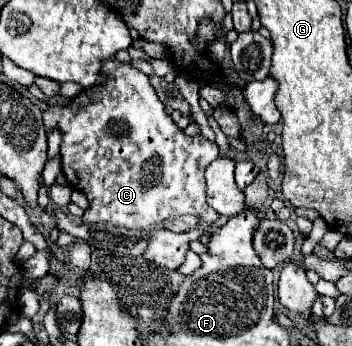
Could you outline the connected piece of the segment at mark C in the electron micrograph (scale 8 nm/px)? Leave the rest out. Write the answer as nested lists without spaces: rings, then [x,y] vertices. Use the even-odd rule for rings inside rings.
[[[108,59],[108,61],[102,65],[102,75],[106,77],[104,83],[100,83],[100,85],[96,85],[96,87],[90,87],[88,91],[82,89],[74,99],[70,99],[70,103],[66,103],[66,105],[48,105],[48,109],[44,111],[44,127],[46,127],[46,131],[48,131],[48,133],[50,133],[50,131],[60,131],[60,133],[62,133],[62,143],[60,143],[62,173],[64,173],[68,185],[70,185],[72,189],[82,191],[82,193],[86,195],[86,199],[90,201],[90,209],[84,211],[84,217],[82,217],[82,221],[88,223],[88,225],[90,225],[90,223],[108,221],[108,223],[112,223],[112,225],[120,225],[120,227],[128,227],[128,229],[146,229],[146,227],[152,227],[152,225],[158,227],[158,225],[160,225],[164,219],[168,219],[168,217],[176,217],[176,215],[198,215],[198,217],[200,217],[200,225],[194,227],[194,229],[190,229],[190,231],[186,231],[186,233],[172,233],[172,231],[166,231],[166,229],[156,229],[156,233],[154,233],[154,237],[152,237],[152,241],[150,241],[150,245],[148,245],[148,249],[146,249],[146,253],[144,253],[144,257],[146,257],[148,261],[152,261],[152,263],[156,263],[156,265],[160,265],[160,267],[178,269],[178,267],[182,265],[182,261],[184,261],[184,255],[186,255],[186,251],[188,251],[190,239],[200,239],[202,231],[206,231],[206,229],[218,219],[218,213],[206,203],[206,185],[204,185],[204,169],[206,169],[208,163],[212,163],[212,161],[218,157],[218,145],[212,143],[212,141],[208,141],[204,135],[188,137],[182,129],[178,129],[176,123],[172,121],[172,117],[166,113],[164,105],[160,105],[160,99],[156,97],[152,85],[150,85],[150,81],[148,81],[148,77],[146,77],[142,71],[138,71],[136,67],[132,67],[132,63],[122,63],[122,61],[118,61],[118,59]]]

